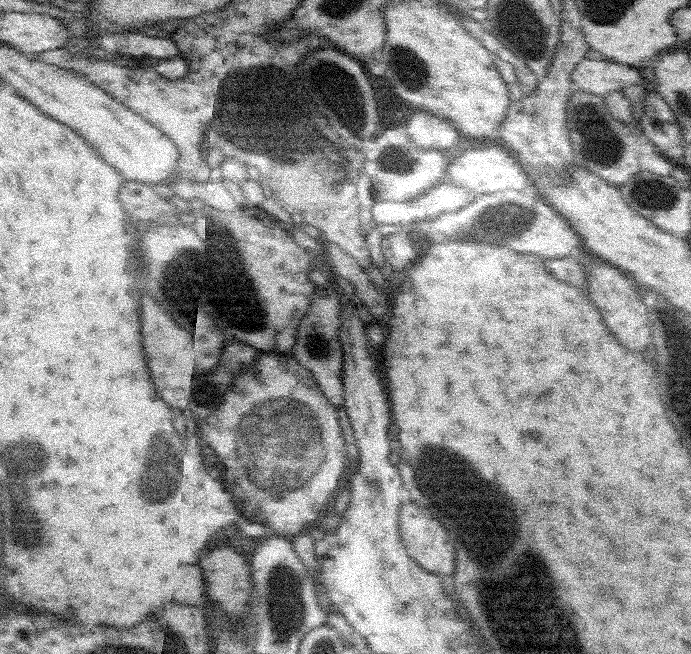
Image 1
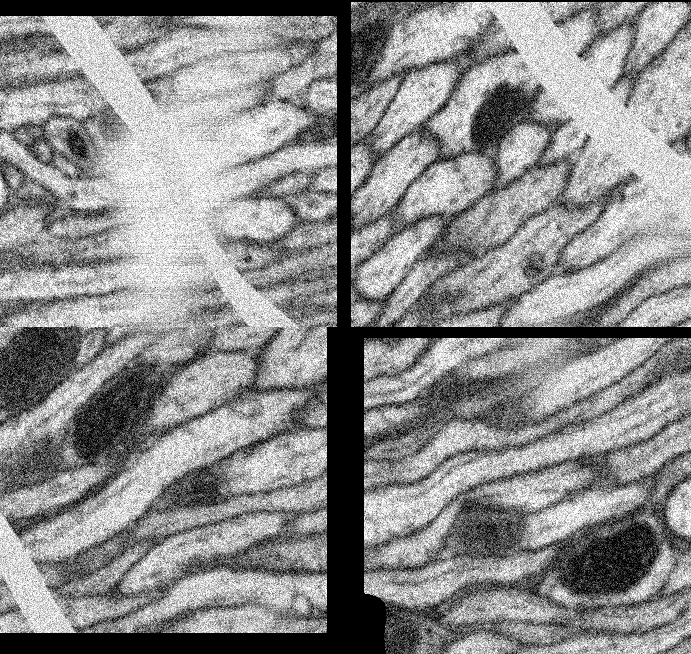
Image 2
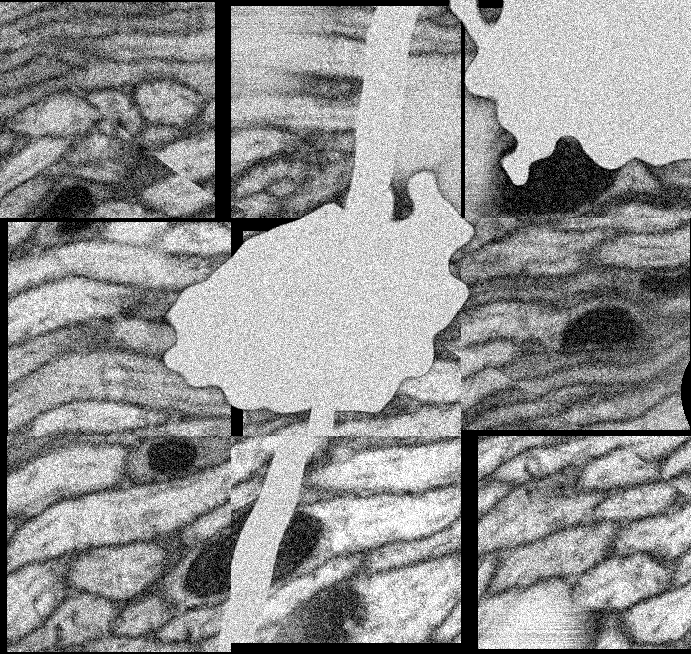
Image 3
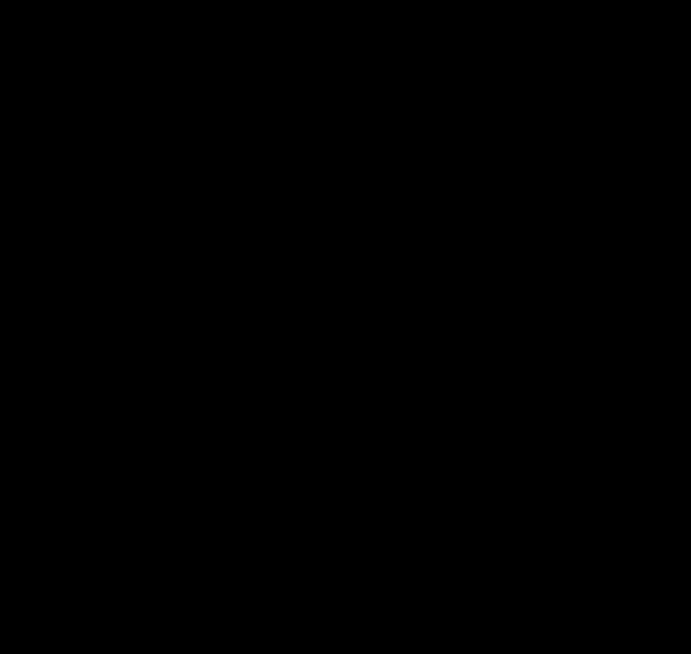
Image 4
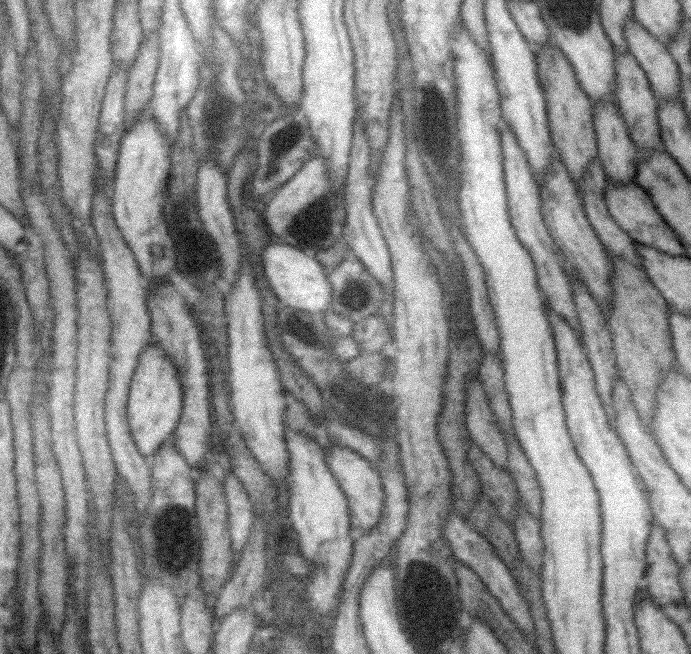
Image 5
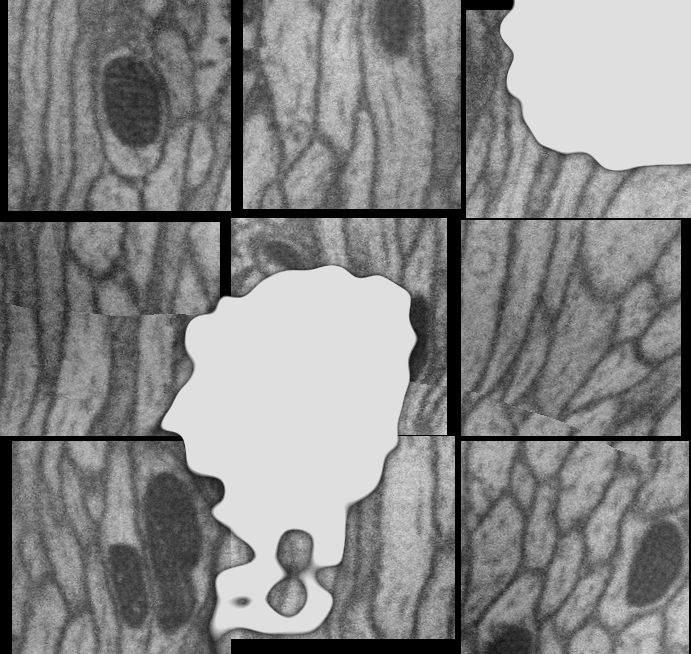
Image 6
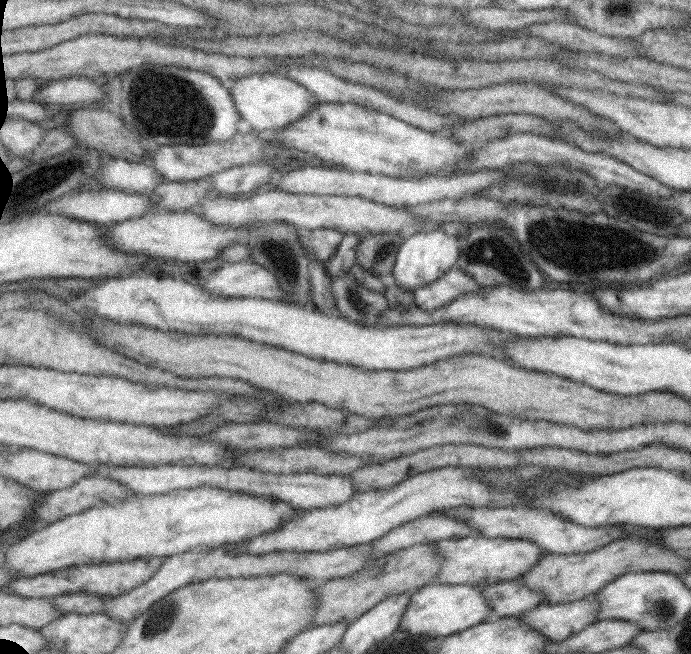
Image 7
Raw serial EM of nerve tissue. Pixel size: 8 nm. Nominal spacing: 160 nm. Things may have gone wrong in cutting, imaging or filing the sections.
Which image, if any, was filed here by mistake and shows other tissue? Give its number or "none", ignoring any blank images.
1

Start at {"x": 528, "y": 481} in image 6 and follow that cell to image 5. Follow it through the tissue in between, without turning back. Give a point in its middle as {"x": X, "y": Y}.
{"x": 616, "y": 243}

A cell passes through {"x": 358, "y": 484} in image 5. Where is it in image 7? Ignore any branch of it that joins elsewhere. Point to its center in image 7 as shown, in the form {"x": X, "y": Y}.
{"x": 248, "y": 278}

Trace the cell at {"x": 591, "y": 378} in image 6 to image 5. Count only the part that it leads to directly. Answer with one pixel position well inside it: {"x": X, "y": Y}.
{"x": 681, "y": 283}

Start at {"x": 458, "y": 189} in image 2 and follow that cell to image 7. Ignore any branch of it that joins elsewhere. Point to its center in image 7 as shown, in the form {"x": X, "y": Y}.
{"x": 437, "y": 609}

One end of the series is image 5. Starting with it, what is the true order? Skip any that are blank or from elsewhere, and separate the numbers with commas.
5, 6, 7, 3, 2

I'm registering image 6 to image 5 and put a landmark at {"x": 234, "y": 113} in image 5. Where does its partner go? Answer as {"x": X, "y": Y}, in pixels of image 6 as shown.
{"x": 189, "y": 534}

